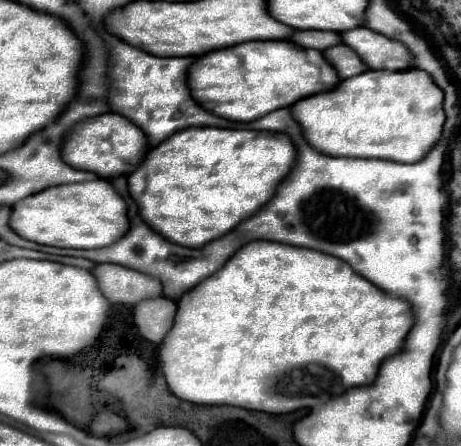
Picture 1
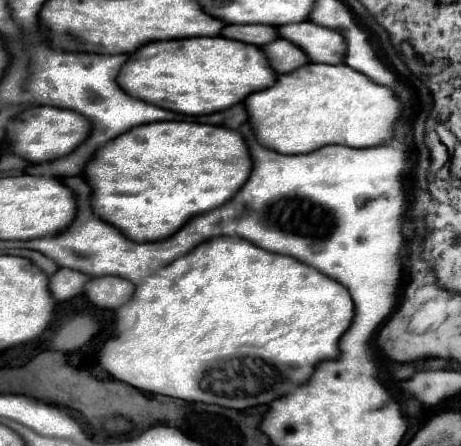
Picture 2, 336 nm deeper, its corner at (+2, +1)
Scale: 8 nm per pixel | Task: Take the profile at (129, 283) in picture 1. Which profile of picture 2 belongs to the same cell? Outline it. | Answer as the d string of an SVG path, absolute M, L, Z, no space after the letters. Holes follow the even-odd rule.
M57 269L49 277L49 291L55 301L67 301L83 293L83 283L87 283L87 275L71 269Z

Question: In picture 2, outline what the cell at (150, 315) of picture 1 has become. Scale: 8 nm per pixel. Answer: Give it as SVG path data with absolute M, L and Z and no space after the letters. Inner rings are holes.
M105 275L89 279L83 287L83 295L101 309L117 309L131 297L133 289L135 285L123 277Z

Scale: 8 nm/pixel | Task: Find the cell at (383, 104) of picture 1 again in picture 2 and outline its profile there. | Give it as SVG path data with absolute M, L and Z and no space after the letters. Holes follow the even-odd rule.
M307 63L297 71L279 75L279 79L267 87L267 91L257 91L255 95L247 95L243 101L251 129L255 139L277 153L295 155L295 153L309 153L323 145L347 145L347 147L375 147L375 143L383 143L383 139L391 139L393 125L399 119L401 103L389 87L371 83L367 75L347 67L347 65L321 65L321 63Z

